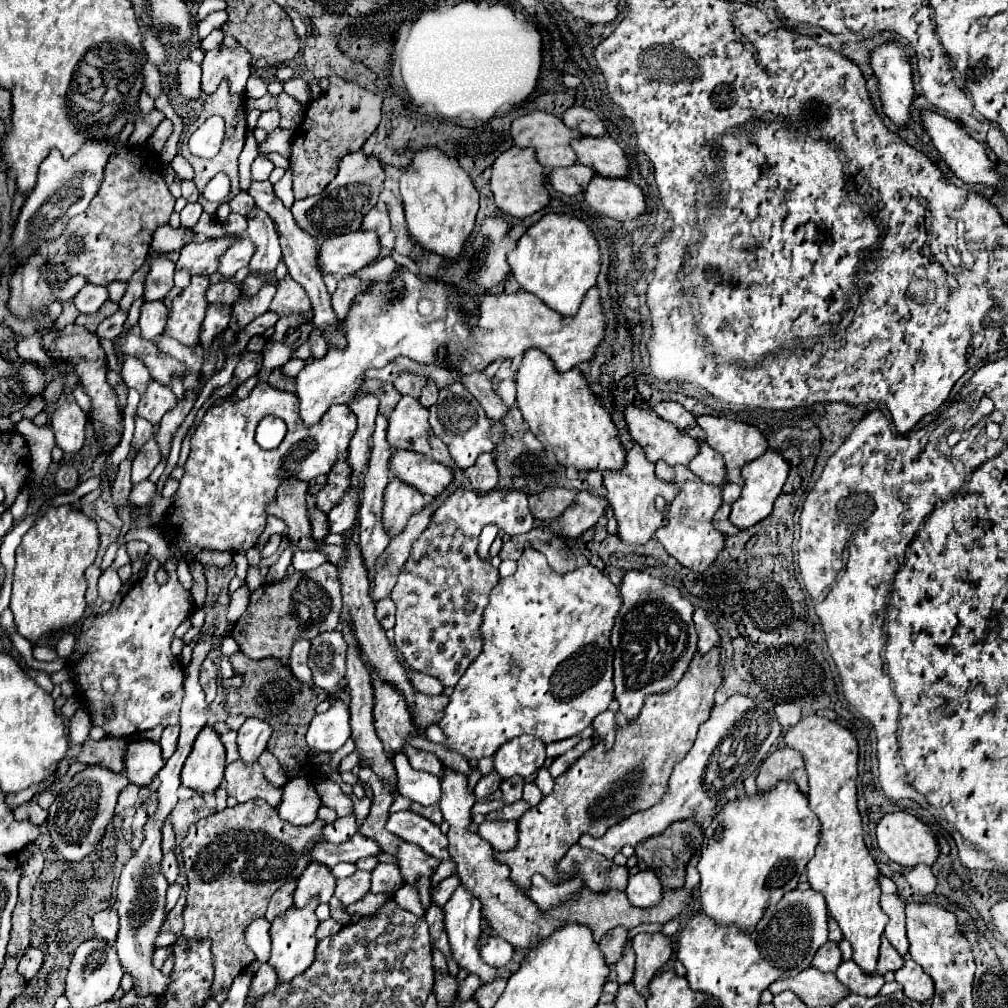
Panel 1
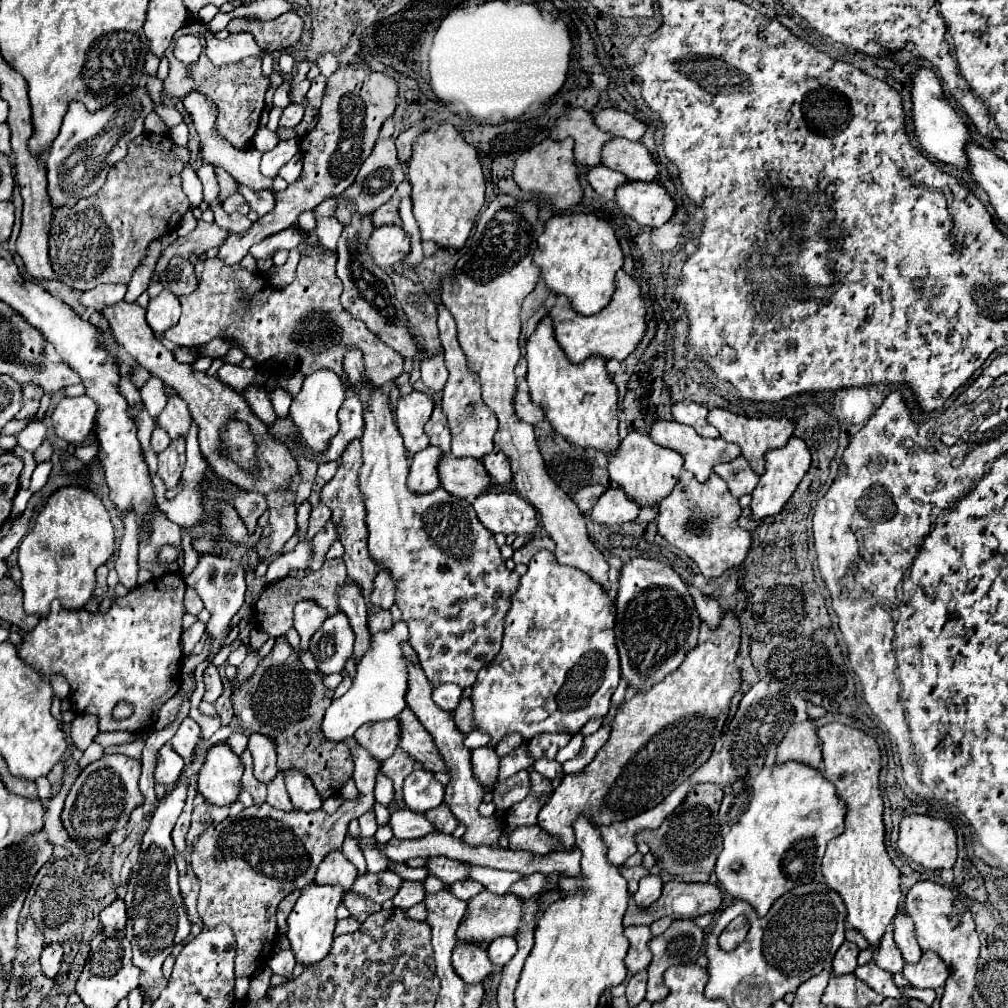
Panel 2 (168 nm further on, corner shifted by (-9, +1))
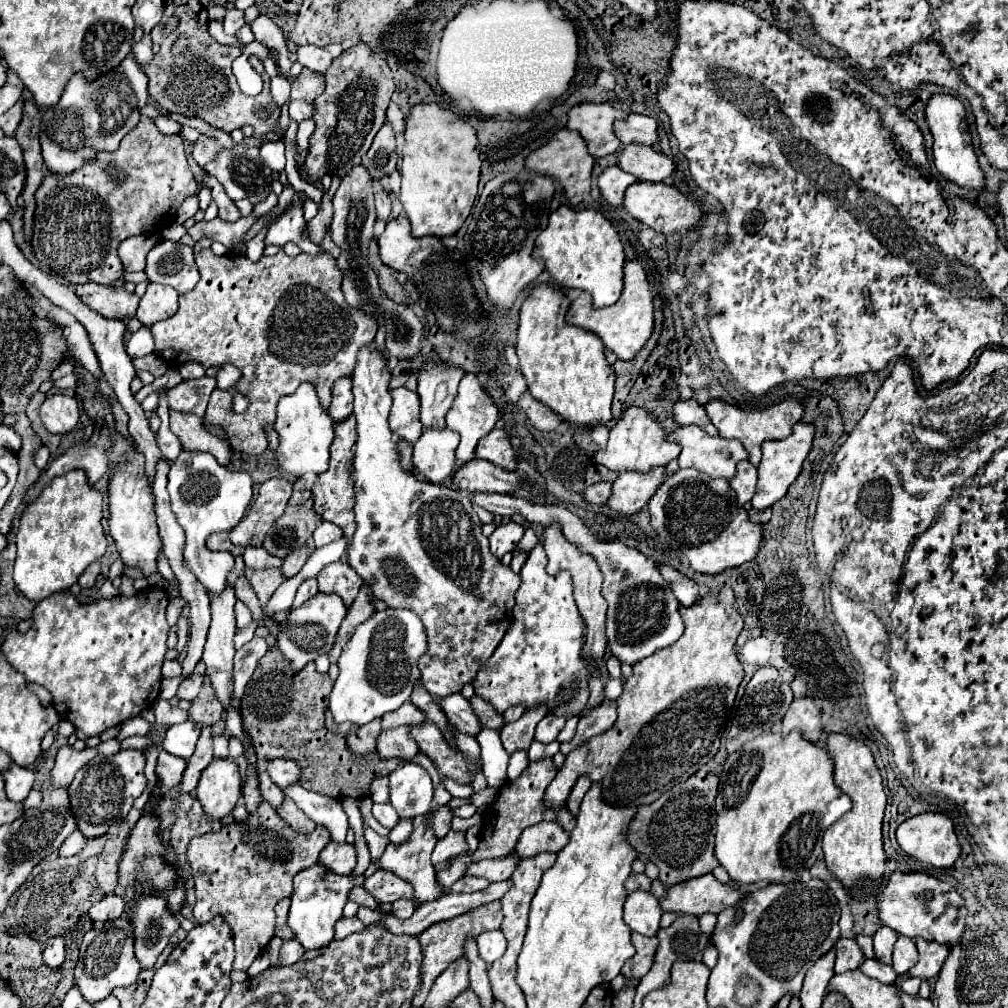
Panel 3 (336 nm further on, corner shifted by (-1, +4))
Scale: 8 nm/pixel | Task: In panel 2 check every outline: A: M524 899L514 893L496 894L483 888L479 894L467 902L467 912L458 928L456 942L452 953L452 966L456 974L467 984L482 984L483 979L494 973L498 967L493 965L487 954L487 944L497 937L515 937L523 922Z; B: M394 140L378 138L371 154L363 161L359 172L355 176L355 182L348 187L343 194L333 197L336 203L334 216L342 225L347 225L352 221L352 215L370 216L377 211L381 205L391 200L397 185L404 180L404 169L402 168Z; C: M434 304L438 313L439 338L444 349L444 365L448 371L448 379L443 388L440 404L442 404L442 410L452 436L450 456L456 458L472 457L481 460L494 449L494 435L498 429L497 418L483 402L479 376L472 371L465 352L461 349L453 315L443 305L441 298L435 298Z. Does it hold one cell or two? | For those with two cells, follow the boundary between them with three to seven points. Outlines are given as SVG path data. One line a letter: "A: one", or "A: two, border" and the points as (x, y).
A: two, border (457, 943), (459, 941), (471, 941), (486, 945)
B: one
C: one

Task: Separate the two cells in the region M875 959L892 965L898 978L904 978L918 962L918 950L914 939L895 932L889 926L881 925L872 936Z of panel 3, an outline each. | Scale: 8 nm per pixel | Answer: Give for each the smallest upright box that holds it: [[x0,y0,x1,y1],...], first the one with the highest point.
[[872,925,900,965],[892,935,918,978]]

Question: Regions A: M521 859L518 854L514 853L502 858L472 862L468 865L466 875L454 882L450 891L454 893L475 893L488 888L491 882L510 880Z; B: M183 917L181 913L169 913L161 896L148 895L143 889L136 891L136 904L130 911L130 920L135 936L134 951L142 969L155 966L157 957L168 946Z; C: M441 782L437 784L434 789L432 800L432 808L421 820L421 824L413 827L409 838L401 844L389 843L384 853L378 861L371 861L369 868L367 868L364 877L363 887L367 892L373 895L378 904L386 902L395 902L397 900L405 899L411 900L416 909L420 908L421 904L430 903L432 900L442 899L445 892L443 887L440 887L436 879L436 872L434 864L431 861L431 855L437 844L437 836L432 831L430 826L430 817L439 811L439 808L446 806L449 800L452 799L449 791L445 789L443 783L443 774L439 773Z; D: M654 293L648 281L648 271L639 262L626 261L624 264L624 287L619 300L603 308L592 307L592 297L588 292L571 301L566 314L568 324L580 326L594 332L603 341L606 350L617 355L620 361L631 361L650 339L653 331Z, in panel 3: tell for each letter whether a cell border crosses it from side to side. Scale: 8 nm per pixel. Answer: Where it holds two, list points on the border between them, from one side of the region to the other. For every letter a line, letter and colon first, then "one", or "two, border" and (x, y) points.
A: two, border (466, 875), (482, 876), (490, 882)
B: one
C: two, border (365, 877), (378, 868), (392, 871), (411, 884), (415, 898), (420, 904)
D: one

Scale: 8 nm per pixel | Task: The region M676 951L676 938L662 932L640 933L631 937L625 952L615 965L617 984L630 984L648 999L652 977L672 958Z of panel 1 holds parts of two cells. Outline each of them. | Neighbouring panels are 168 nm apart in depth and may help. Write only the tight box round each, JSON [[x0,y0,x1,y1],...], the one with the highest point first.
[[631,932,676,999],[615,944,635,985]]

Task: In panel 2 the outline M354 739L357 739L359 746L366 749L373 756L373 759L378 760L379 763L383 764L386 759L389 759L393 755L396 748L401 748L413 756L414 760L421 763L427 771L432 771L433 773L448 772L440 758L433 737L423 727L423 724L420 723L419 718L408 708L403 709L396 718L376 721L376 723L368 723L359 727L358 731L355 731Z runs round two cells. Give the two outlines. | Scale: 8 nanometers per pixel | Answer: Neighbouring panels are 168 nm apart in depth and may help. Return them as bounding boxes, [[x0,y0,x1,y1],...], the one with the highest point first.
[[396,708,448,772],[354,718,399,764]]

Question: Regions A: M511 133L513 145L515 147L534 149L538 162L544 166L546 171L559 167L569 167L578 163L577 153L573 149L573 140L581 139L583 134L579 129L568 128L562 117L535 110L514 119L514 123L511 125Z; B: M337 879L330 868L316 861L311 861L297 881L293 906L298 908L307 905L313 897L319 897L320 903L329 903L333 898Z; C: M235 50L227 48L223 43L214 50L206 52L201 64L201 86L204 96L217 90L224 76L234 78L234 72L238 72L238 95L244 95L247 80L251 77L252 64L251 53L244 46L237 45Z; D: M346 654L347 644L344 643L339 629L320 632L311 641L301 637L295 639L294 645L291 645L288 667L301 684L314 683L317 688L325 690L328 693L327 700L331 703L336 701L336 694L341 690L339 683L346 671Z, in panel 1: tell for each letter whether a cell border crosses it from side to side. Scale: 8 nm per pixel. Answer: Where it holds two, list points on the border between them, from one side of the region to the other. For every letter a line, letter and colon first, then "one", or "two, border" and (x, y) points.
A: one
B: one
C: one
D: two, border (311, 641), (306, 663), (311, 672), (313, 682)

